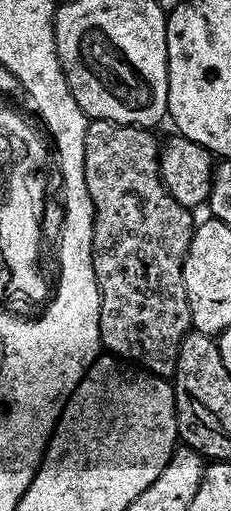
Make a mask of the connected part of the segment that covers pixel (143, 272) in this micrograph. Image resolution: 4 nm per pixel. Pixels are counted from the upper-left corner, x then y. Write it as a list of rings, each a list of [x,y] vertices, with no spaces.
[[[91,119],[85,133],[85,193],[93,201],[95,210],[95,224],[93,225],[93,275],[99,286],[99,342],[104,348],[107,347],[112,356],[123,361],[130,361],[138,365],[142,370],[152,375],[171,377],[175,374],[179,346],[181,341],[192,330],[191,310],[185,293],[185,281],[183,280],[183,258],[191,244],[191,238],[197,226],[192,212],[182,207],[165,189],[163,178],[159,172],[159,153],[161,150],[160,140],[151,136],[152,132],[145,127],[129,127],[126,123],[114,123],[108,119]]]

